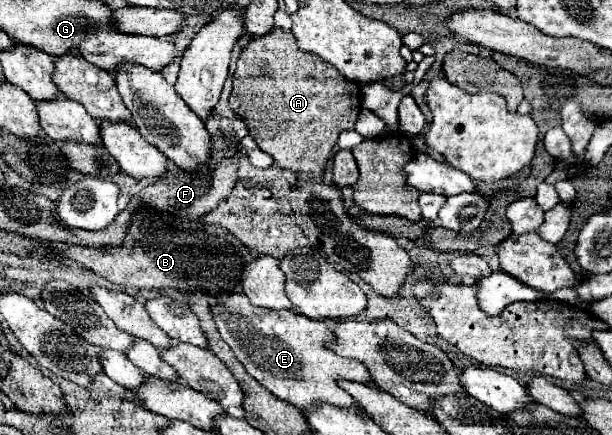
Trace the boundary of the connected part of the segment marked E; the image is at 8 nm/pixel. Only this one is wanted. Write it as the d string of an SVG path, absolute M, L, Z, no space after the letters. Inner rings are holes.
M220 294L216 296L216 306L210 306L210 310L220 338L232 348L246 372L264 384L276 398L282 398L300 410L312 410L316 402L360 410L336 384L336 378L342 376L346 380L368 384L370 374L360 360L342 358L326 348L326 342L332 342L334 336L324 322L310 320L296 310L252 306L244 294Z

